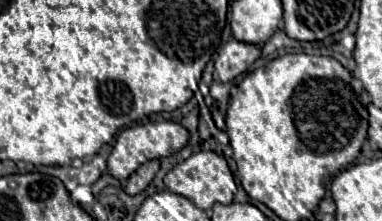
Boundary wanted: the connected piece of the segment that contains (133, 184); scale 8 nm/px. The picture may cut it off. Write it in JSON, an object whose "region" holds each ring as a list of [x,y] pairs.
{"region":[[[148,160],[146,164],[142,164],[142,166],[124,182],[124,192],[130,194],[130,196],[140,194],[140,192],[152,182],[152,178],[156,176],[158,166],[160,166],[158,160]]]}

